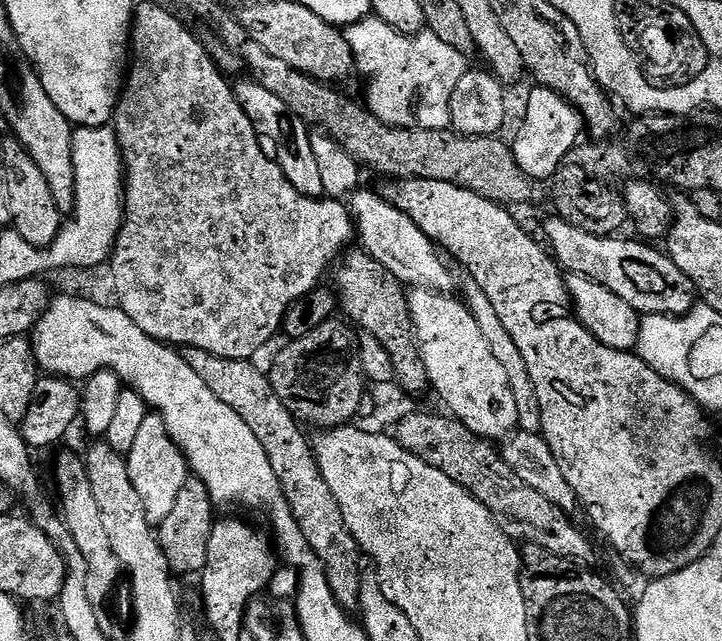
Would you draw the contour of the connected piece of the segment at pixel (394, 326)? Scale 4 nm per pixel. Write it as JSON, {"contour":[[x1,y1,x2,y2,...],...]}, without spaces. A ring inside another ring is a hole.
{"contour":[[356,246,349,247,335,261,330,280,331,276,336,283,334,292,338,297,339,311,341,308,357,324,360,332,374,334,374,338,378,338,387,349,396,350,400,344,396,332,402,331,403,328,405,331,407,319,406,300,402,292,400,296,401,289,397,281,389,278,372,256]]}

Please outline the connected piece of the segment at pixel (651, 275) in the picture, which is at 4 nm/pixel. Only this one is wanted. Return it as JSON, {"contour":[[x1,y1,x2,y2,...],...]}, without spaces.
{"contour":[[556,220,546,221,544,232,548,235,547,247,550,252,552,247,551,255,565,273,577,272,578,275,593,280,600,284,596,286,630,306,638,314,682,317,693,311,693,289,683,279,668,280,666,273,659,272,652,265,652,256,643,248,643,243,640,245,632,240,615,240,612,234,597,234]]}

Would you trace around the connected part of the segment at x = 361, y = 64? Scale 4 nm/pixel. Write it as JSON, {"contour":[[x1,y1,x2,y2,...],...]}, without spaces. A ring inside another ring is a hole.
{"contour":[[369,18,363,24,353,24,347,29,348,50,352,53,355,71,360,71,368,79,368,108,375,119,390,128,426,128,444,130,449,127,448,103,460,87,464,76,465,57,448,48,431,30,421,30,415,34,396,32,380,19]]}

